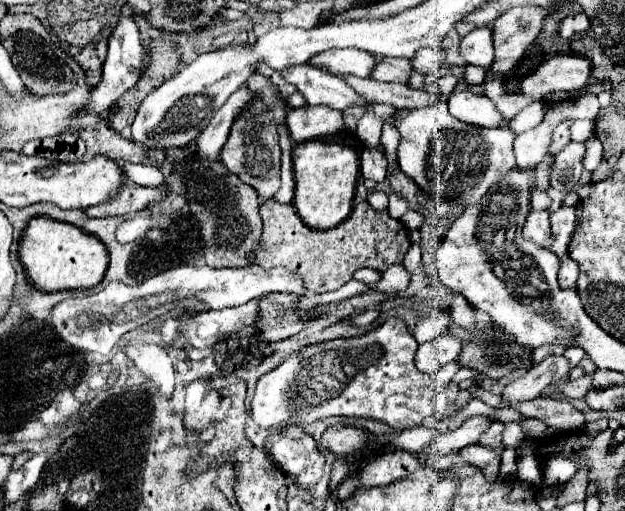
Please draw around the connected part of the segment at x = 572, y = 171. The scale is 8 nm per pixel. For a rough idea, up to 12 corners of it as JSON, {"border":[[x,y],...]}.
{"border":[[568,142],[554,156],[550,186],[570,192],[584,172],[584,144]]}

